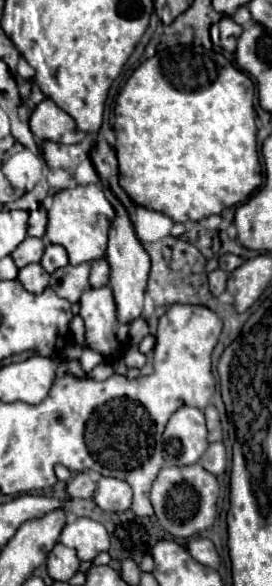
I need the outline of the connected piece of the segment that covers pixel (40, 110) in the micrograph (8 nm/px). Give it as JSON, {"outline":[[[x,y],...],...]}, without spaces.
{"outline":[[[45,99],[35,107],[29,119],[29,127],[37,139],[57,141],[65,145],[83,143],[87,137],[83,131],[77,129],[73,117],[59,109],[51,99]]]}

